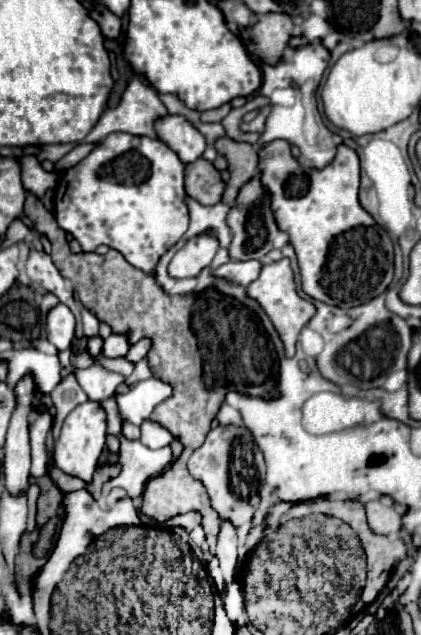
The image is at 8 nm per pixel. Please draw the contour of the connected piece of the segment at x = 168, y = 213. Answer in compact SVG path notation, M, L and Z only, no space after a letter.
M120 133L102 139L78 165L64 173L60 191L54 191L54 217L58 227L82 245L82 251L92 253L98 245L108 245L120 251L130 265L152 275L160 257L176 245L188 229L190 219L184 199L184 163L178 155L166 143L158 143L158 139Z

